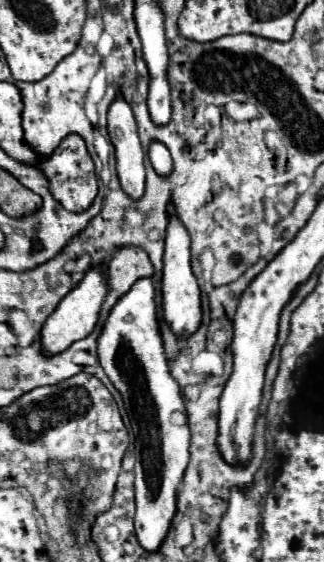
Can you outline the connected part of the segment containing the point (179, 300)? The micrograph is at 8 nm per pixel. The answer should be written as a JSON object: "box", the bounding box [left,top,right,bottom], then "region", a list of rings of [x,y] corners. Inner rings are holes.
{"box":[163,204,201,338],"region":[[[167,204],[167,236],[165,236],[165,254],[163,254],[163,310],[165,320],[171,330],[179,338],[189,338],[201,324],[201,290],[191,270],[191,254],[189,254],[189,232],[179,220],[175,206]]]}

